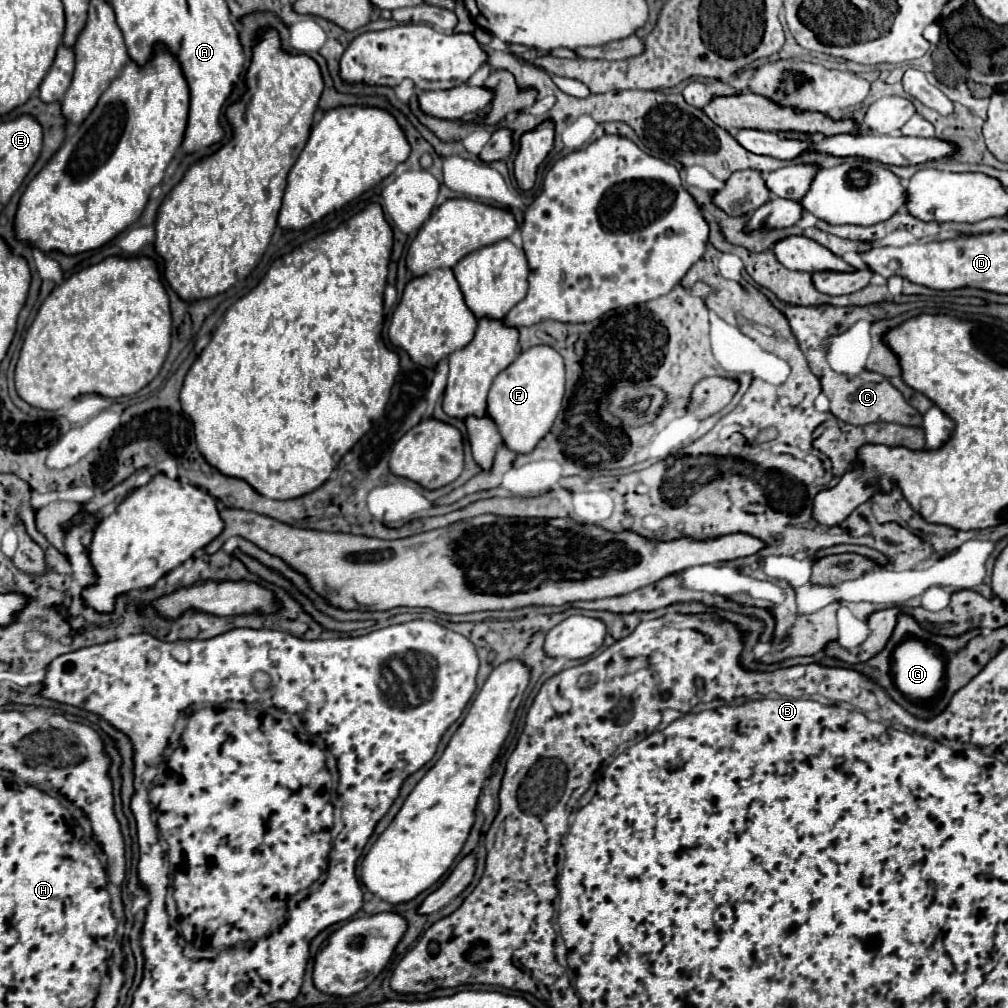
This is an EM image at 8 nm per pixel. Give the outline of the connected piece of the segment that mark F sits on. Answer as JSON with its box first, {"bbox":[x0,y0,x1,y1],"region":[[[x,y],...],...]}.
{"bbox":[487,346,565,452],"region":[[[531,346],[523,350],[499,376],[493,380],[487,414],[499,426],[503,442],[513,452],[531,452],[537,442],[551,430],[565,394],[565,364],[563,356],[551,346]]]}

